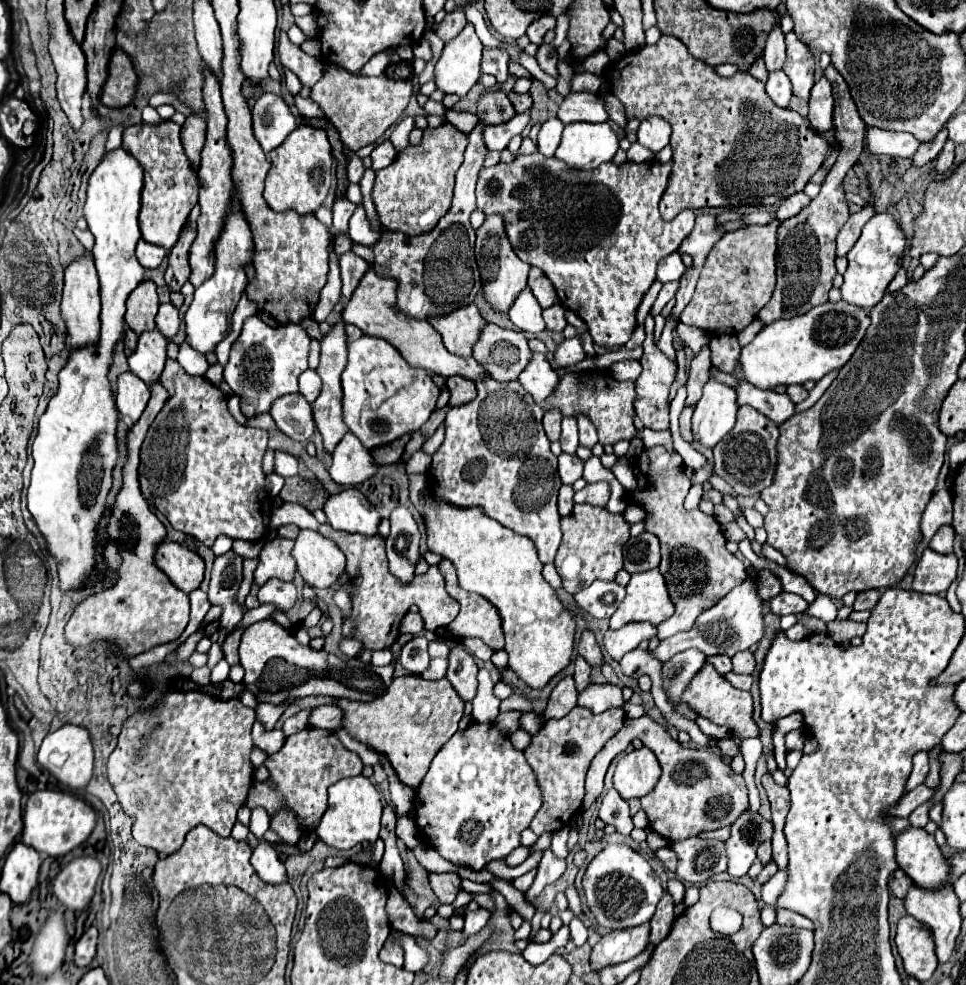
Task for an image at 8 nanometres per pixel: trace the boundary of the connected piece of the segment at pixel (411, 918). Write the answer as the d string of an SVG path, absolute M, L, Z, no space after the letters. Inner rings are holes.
M392 884L388 886L386 912L388 912L388 918L390 918L391 928L394 930L406 932L415 938L428 938L428 940L432 940L436 936L436 928L426 920L418 920L412 912L410 904L406 904L402 900L400 892Z

